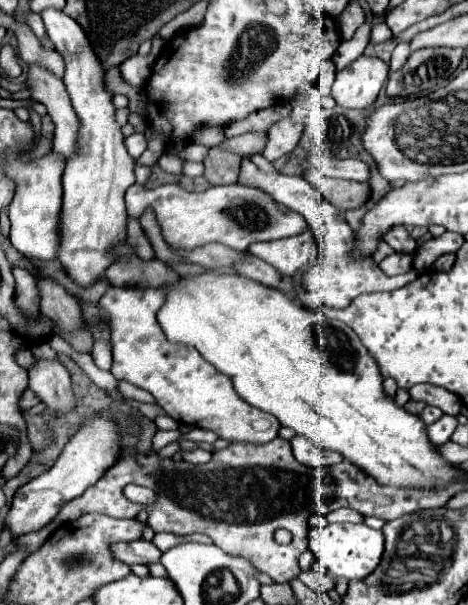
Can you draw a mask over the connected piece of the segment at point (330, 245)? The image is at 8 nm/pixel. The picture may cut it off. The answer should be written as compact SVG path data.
M262 154L246 156L242 160L238 182L244 186L254 186L254 188L268 192L276 202L302 214L304 220L310 224L318 242L318 258L308 268L294 274L296 296L302 304L310 308L324 308L324 306L346 308L358 294L394 290L418 278L416 270L390 278L382 274L382 270L378 270L378 264L374 262L374 258L360 258L360 260L354 258L352 256L354 254L354 230L338 214L338 210L328 200L324 200L324 196L314 186L310 186L302 176L286 176L286 174L276 172L274 166Z

